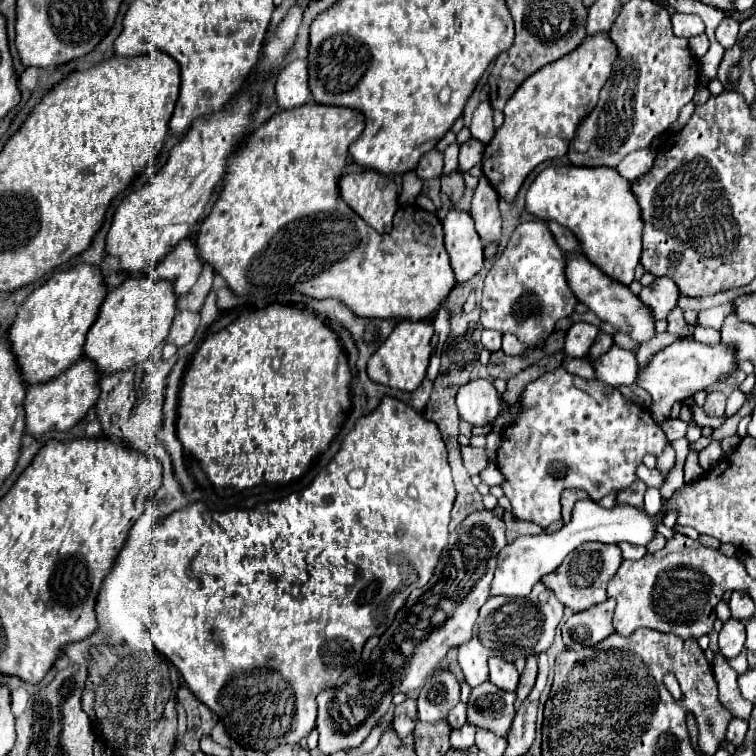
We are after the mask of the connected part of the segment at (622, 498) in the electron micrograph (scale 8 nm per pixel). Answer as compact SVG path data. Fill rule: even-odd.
M636 480L636 484L624 492L618 494L616 502L626 502L626 504L634 504L634 506L642 506L644 504L644 492L646 492L646 484L642 480Z

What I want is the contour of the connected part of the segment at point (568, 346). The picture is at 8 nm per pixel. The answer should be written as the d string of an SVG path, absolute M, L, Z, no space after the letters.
M576 322L570 326L568 334L566 334L566 344L564 344L564 352L574 356L574 358L586 358L588 350L594 342L598 334L598 328L588 324L588 322Z

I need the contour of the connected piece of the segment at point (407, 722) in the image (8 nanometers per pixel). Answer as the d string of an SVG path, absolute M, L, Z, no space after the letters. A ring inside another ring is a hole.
M406 698L402 704L396 706L394 710L394 720L392 720L392 728L398 732L400 738L408 736L414 732L418 720L418 712L416 712L416 700L414 698Z

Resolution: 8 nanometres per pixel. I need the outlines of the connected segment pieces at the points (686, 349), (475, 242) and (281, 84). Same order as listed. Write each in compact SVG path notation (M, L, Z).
M684 338L660 350L650 360L650 364L638 372L636 384L652 396L652 418L662 424L670 416L670 408L676 400L694 396L696 392L706 390L708 386L718 382L722 376L730 376L736 370L738 370L736 348L732 348L730 344L720 342L714 346L706 346L706 344L696 342L694 338Z
M452 208L442 222L444 244L450 256L450 264L456 282L462 284L470 280L484 266L484 248L478 232L474 230L474 220L468 212Z
M292 60L276 76L276 102L280 108L296 108L312 100L308 90L308 62Z

